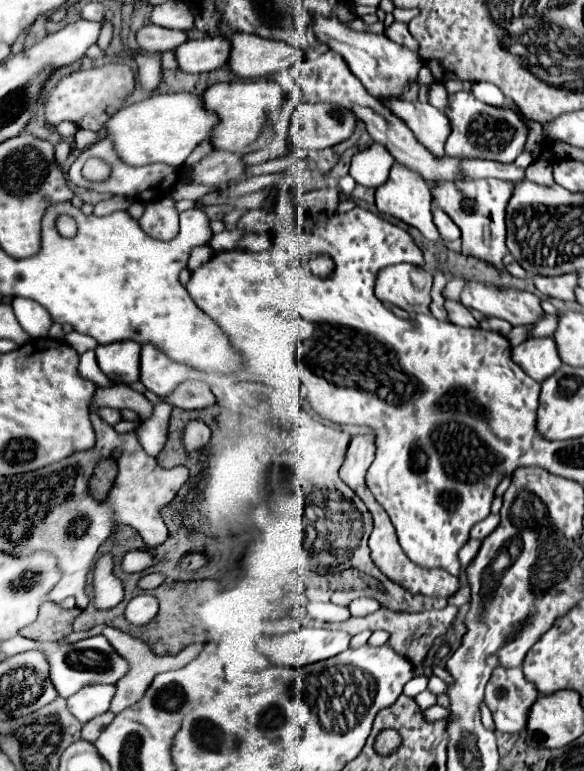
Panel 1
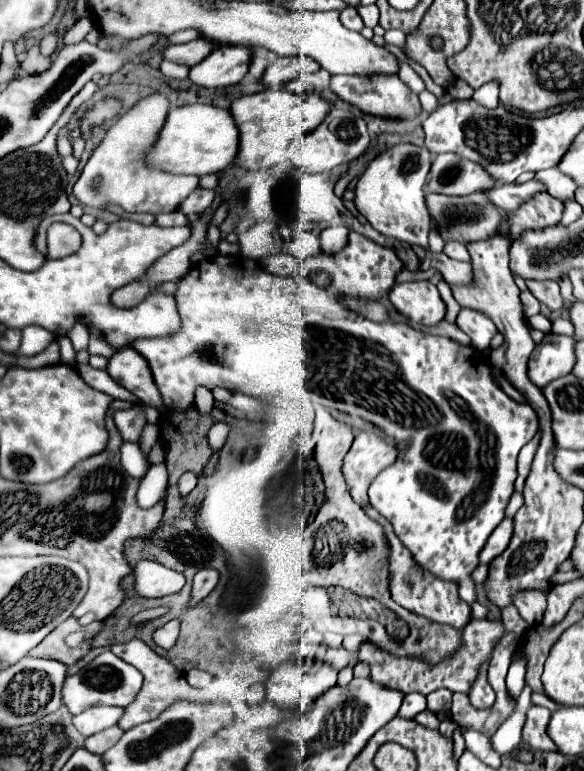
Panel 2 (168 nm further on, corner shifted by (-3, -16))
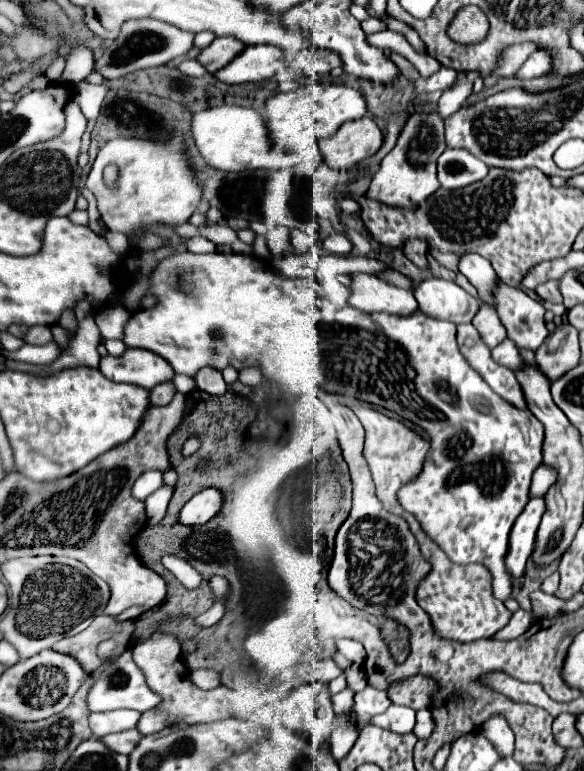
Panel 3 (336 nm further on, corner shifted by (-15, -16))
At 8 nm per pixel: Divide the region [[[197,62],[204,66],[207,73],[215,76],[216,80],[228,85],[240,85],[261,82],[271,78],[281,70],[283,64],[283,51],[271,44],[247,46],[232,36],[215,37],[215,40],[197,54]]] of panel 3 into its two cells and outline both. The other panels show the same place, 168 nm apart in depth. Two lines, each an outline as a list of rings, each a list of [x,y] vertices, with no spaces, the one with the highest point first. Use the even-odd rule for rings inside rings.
[[[232,36],[215,37],[215,40],[197,54],[196,60],[204,66],[207,73],[214,74],[231,63],[245,49],[245,44]]]
[[[271,44],[247,46],[230,64],[214,72],[216,80],[228,85],[261,82],[281,70],[283,51]]]

